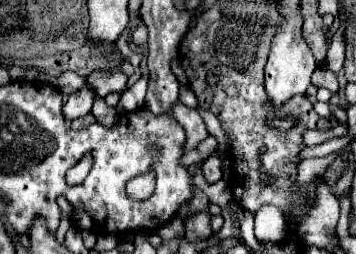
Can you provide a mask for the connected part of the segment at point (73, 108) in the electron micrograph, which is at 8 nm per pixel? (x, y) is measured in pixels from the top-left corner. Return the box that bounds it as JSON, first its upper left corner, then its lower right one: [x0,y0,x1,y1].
[63,88,93,120]

